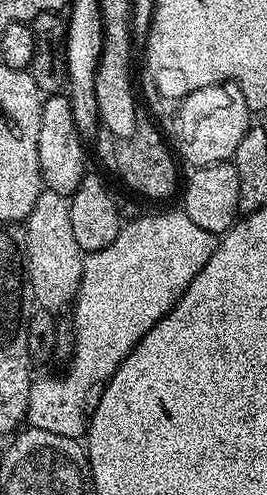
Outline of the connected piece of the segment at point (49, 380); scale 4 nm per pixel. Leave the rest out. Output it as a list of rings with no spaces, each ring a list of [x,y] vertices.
[[[185,210],[178,212],[158,212],[155,216],[142,216],[139,220],[127,219],[122,229],[116,234],[112,246],[104,246],[104,250],[89,253],[82,261],[82,277],[80,290],[72,305],[75,320],[76,344],[75,352],[69,363],[65,365],[66,373],[62,377],[35,377],[30,384],[28,396],[27,425],[34,429],[51,431],[63,438],[81,441],[88,427],[87,417],[82,416],[82,408],[87,407],[86,395],[93,388],[99,387],[110,379],[111,374],[128,358],[130,351],[176,306],[178,299],[188,290],[192,278],[204,270],[204,262],[212,258],[219,237],[208,230],[200,230],[192,218],[188,218]]]

